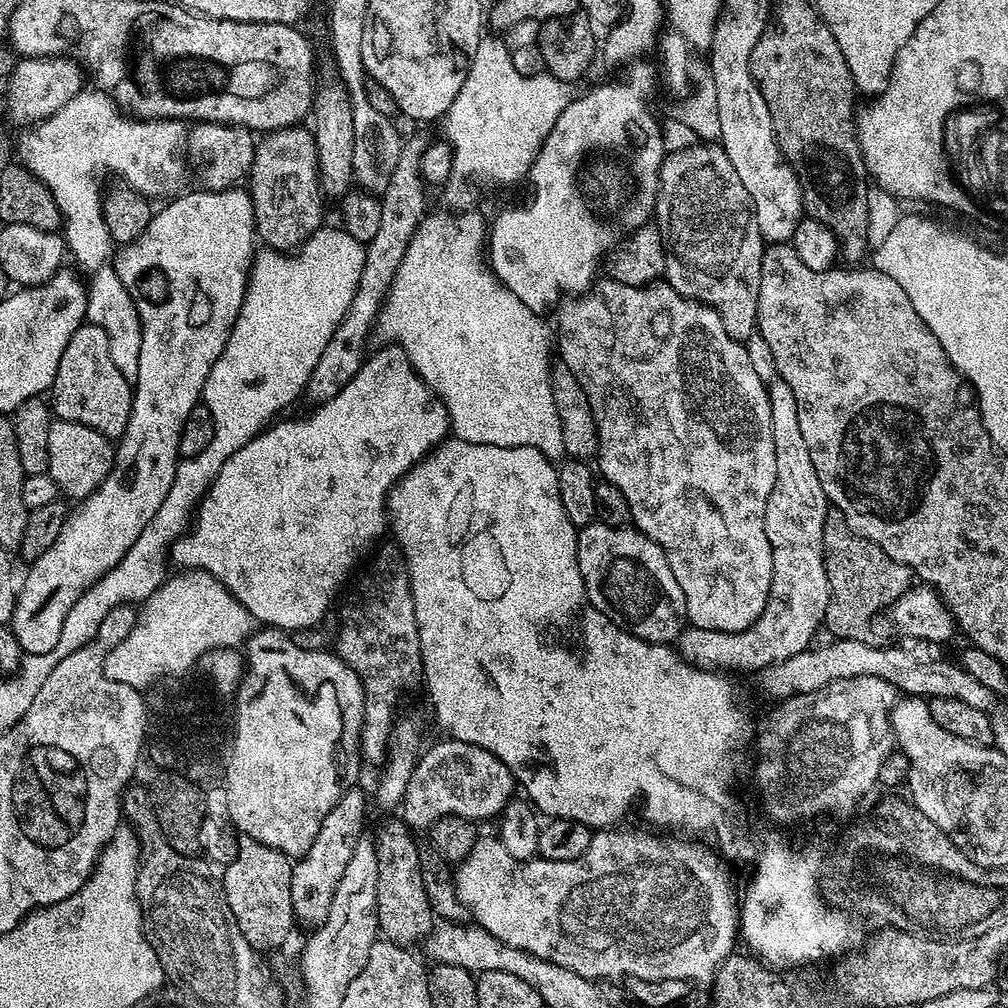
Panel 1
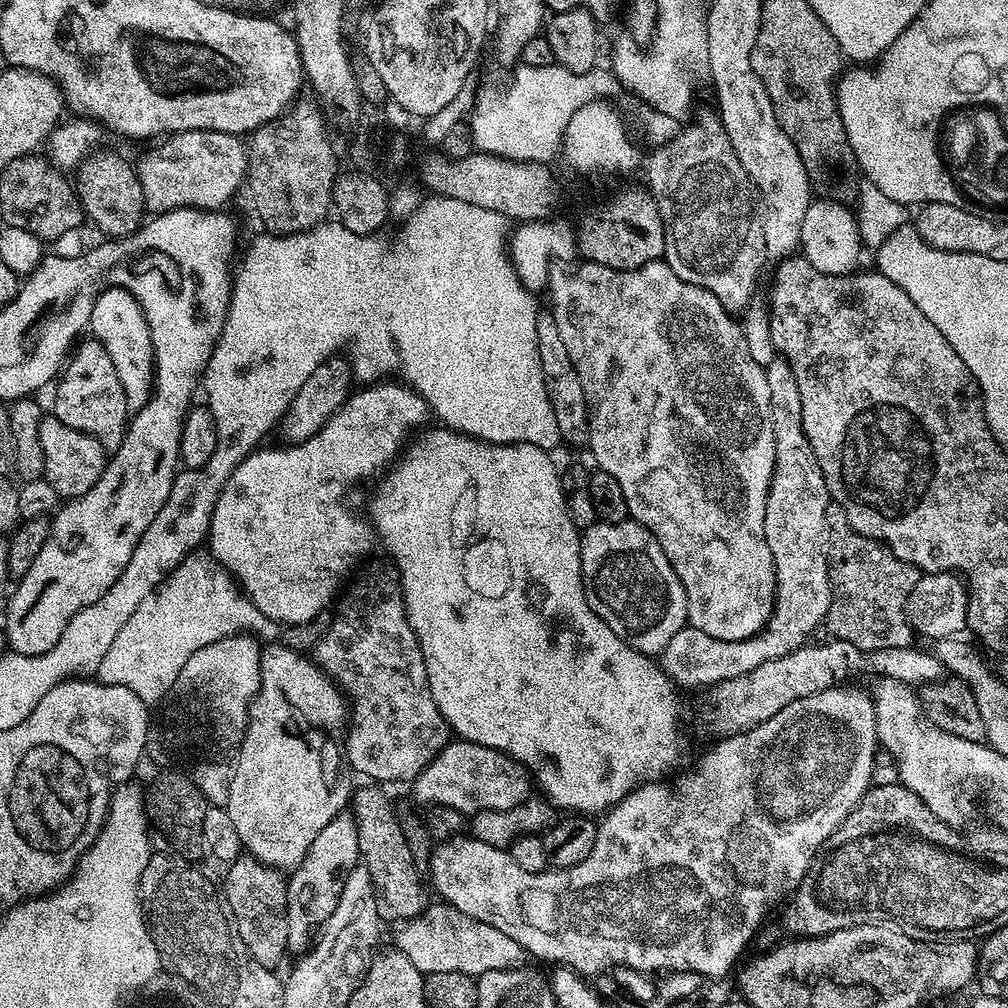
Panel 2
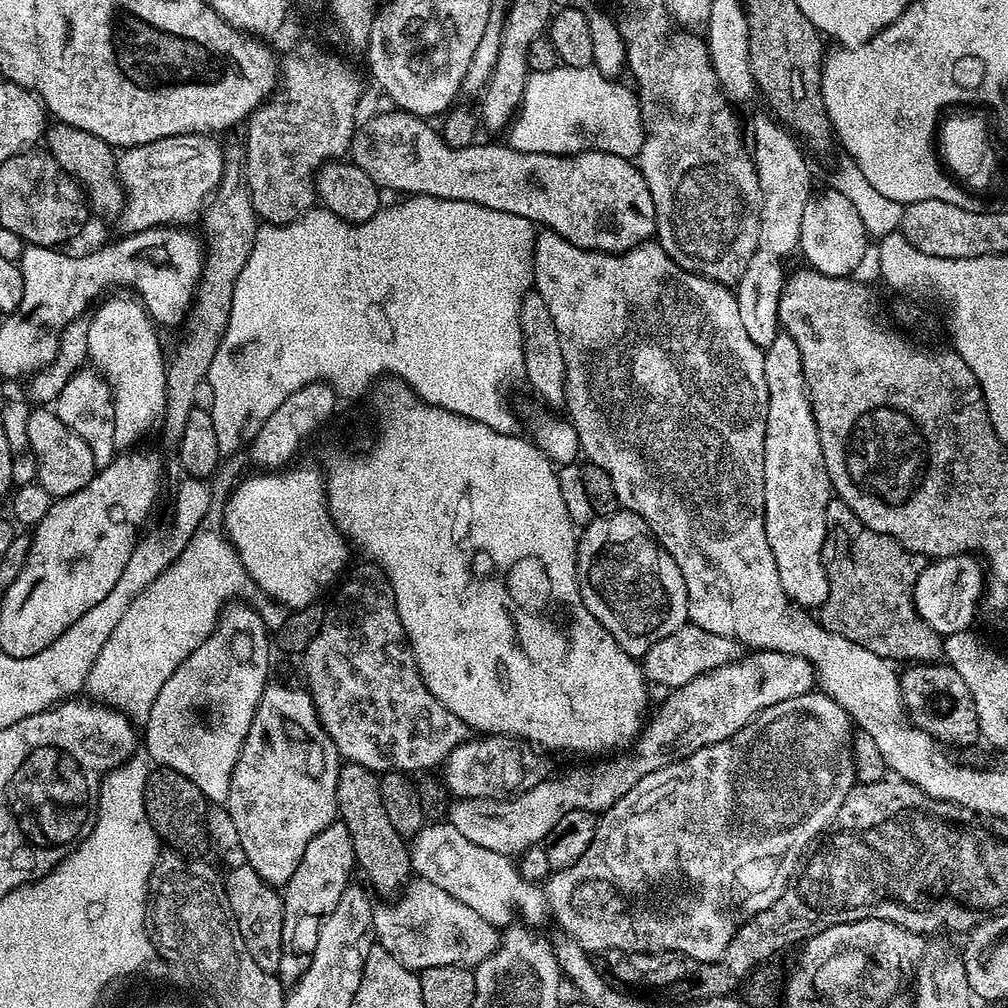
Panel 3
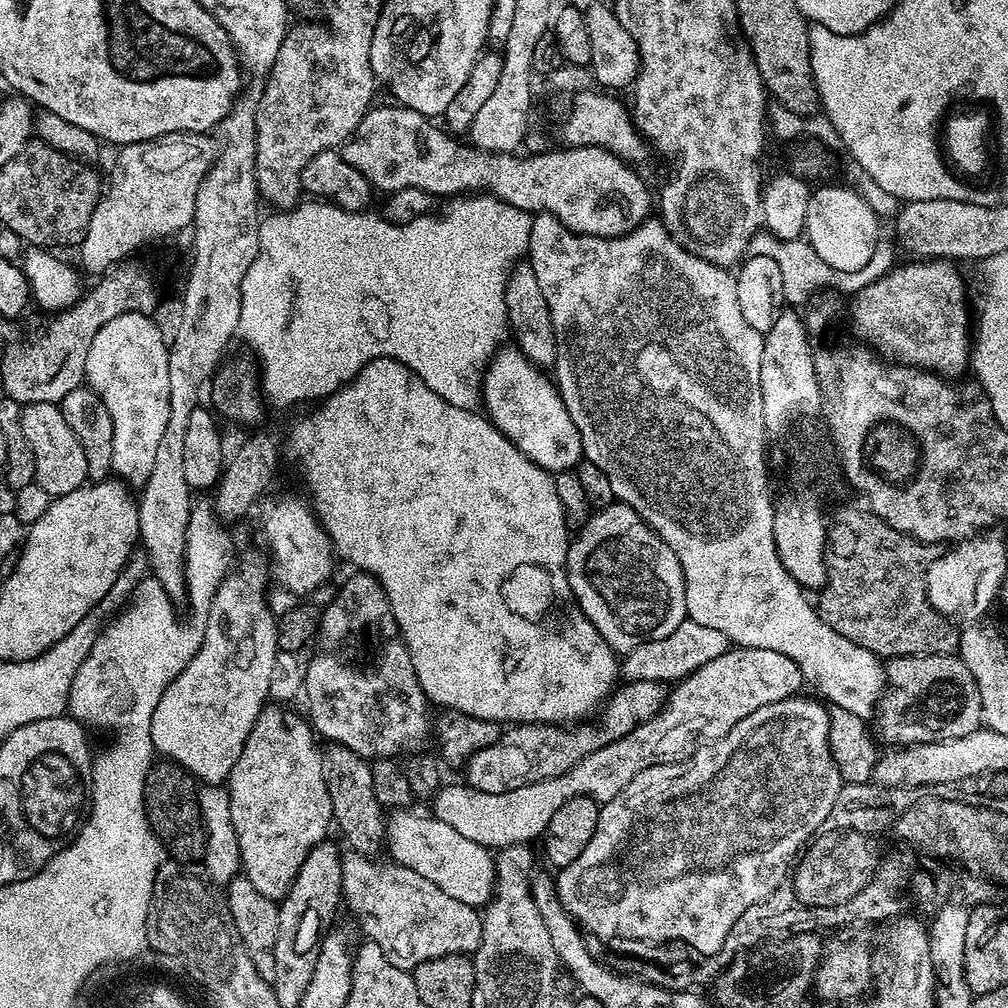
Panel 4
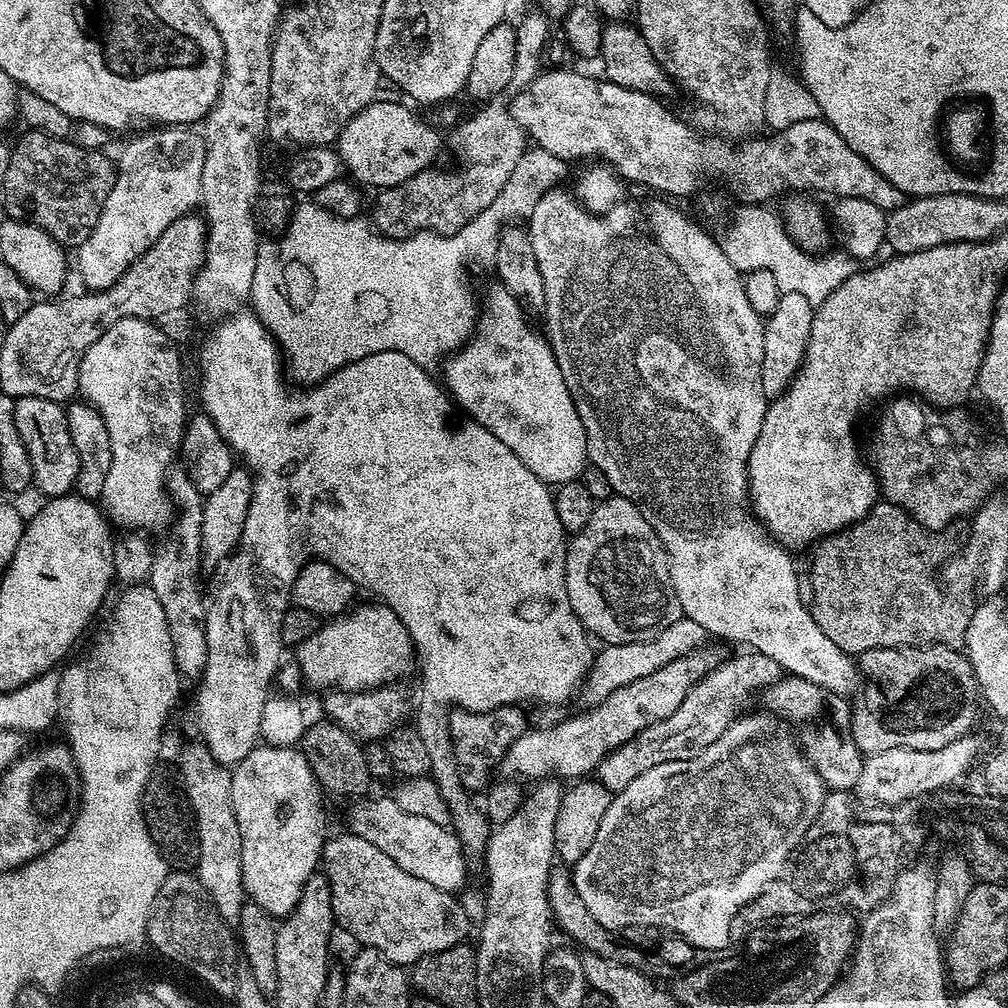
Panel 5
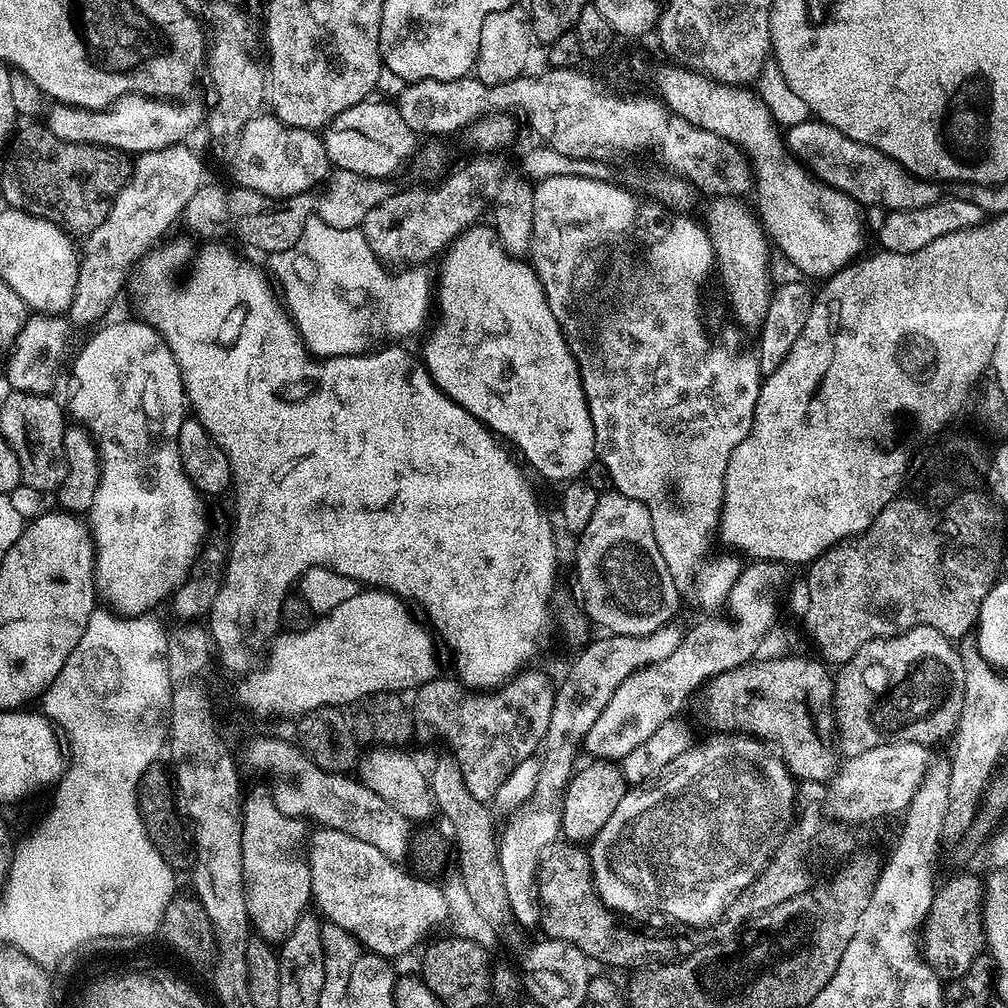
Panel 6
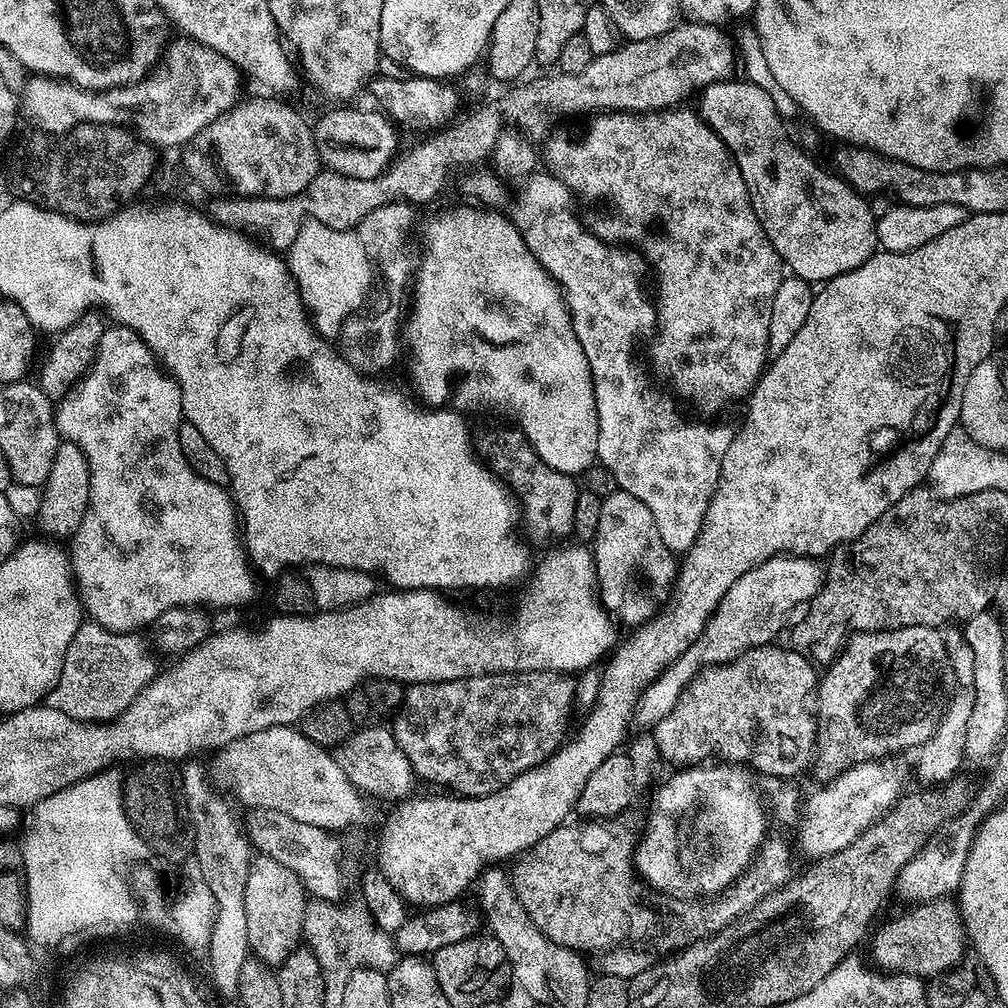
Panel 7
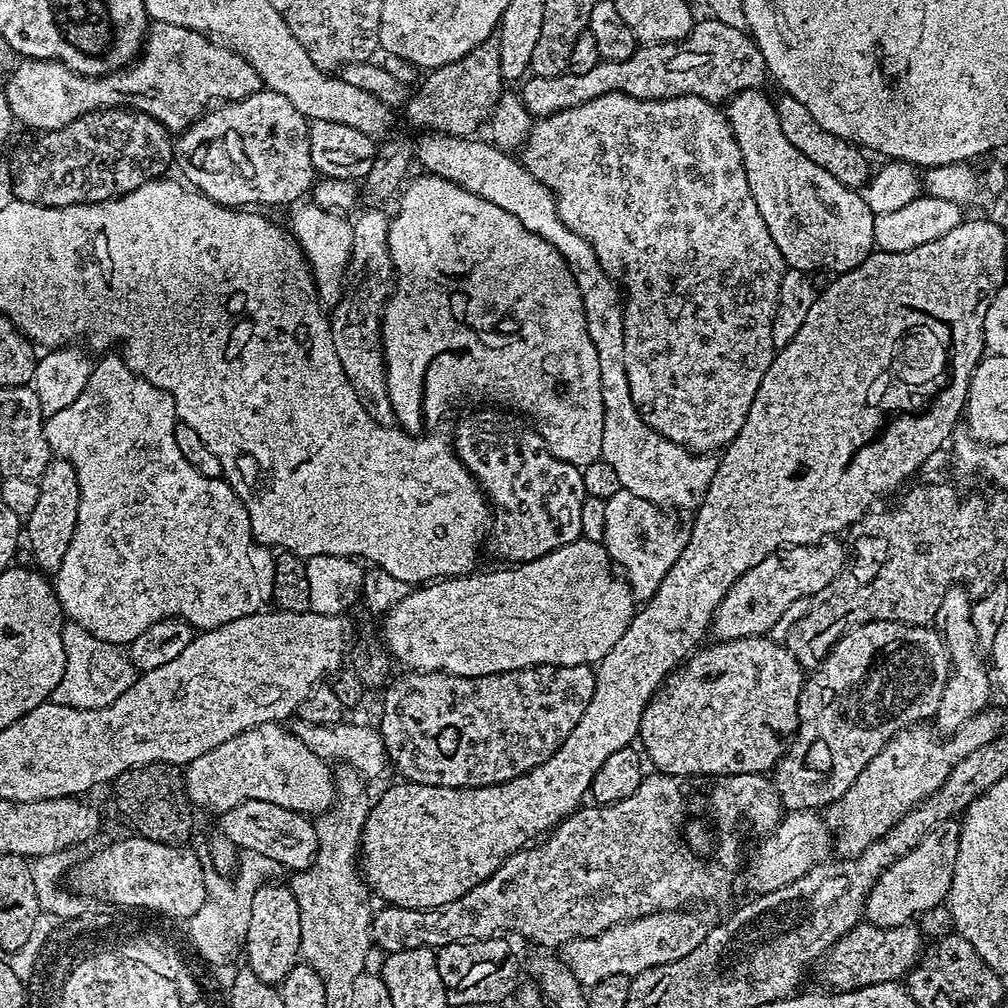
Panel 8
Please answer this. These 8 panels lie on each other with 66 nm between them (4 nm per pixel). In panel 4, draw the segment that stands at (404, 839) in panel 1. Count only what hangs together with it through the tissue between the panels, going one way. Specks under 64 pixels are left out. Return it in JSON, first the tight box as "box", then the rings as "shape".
{"box":[326,744,387,857],"shape":[[[334,744],[329,748],[326,752],[326,774],[333,821],[346,838],[351,851],[375,857],[376,851],[385,847],[387,825],[383,807],[375,798],[371,763],[344,746]]]}

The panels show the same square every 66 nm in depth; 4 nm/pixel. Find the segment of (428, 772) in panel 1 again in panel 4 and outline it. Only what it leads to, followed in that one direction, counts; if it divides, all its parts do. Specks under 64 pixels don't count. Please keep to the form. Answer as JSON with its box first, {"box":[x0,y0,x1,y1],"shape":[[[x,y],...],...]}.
{"box":[467,681,670,794],"shape":[[[634,681],[623,686],[617,687],[608,697],[599,713],[600,720],[593,719],[568,727],[553,724],[518,724],[509,727],[499,740],[478,750],[467,761],[467,783],[486,794],[502,794],[510,788],[566,774],[588,754],[594,754],[594,750],[630,734],[637,726],[657,716],[670,695],[669,689],[661,682]]]}

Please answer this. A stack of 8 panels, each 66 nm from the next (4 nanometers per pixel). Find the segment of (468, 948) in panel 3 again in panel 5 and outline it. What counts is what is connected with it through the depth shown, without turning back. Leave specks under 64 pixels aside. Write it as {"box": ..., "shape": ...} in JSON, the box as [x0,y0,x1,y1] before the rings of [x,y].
{"box":[323,834,472,966],"shape":[[[343,834],[324,841],[323,867],[332,891],[332,915],[361,945],[376,948],[390,962],[411,966],[431,952],[448,950],[469,939],[472,920],[451,892],[438,890],[414,874],[406,874],[394,858],[382,854],[366,838]]]}

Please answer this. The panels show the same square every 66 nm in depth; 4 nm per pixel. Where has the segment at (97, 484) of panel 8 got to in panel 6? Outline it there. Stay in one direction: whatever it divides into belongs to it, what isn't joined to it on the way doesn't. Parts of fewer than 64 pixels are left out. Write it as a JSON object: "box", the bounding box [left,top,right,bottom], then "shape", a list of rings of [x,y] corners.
{"box":[66,318,208,615],"shape":[[[135,318],[136,320],[120,320],[117,324],[105,323],[103,326],[105,328],[97,327],[92,337],[85,342],[80,348],[80,353],[76,356],[76,361],[72,364],[72,381],[68,384],[68,404],[66,400],[66,408],[70,413],[71,419],[77,424],[83,424],[89,432],[92,433],[92,437],[96,440],[96,449],[100,452],[100,477],[98,478],[98,491],[94,493],[94,502],[89,506],[86,513],[86,523],[88,525],[88,531],[92,534],[92,545],[96,547],[96,571],[94,573],[96,577],[96,590],[99,599],[103,601],[105,605],[111,611],[121,614],[121,615],[139,615],[147,613],[152,610],[159,600],[167,601],[169,596],[176,590],[177,586],[184,583],[186,577],[189,575],[190,569],[193,567],[192,559],[197,559],[198,553],[201,551],[202,545],[205,543],[204,535],[208,532],[208,516],[204,513],[204,502],[206,502],[205,497],[202,495],[201,491],[192,484],[190,478],[186,473],[184,473],[184,467],[182,466],[182,458],[180,457],[180,451],[178,450],[178,430],[182,430],[182,422],[186,419],[186,397],[184,394],[184,383],[182,382],[182,374],[178,370],[178,362],[174,358],[174,354],[170,350],[170,346],[166,346],[166,342],[158,334],[158,330],[154,330],[149,324],[145,324],[143,319]]]}

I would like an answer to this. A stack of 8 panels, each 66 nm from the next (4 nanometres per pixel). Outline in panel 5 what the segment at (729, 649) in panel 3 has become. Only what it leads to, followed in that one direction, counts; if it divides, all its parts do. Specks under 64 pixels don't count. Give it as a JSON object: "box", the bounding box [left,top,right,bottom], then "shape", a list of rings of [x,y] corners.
{"box":[579,618,706,708],"shape":[[[681,618],[674,622],[674,626],[666,626],[654,638],[643,640],[642,642],[607,644],[595,655],[591,670],[584,681],[579,693],[583,707],[589,708],[605,701],[616,689],[629,685],[630,682],[637,681],[638,678],[644,678],[646,674],[654,674],[654,670],[662,670],[670,662],[690,654],[696,648],[705,647],[706,634],[702,626],[693,620]]]}

